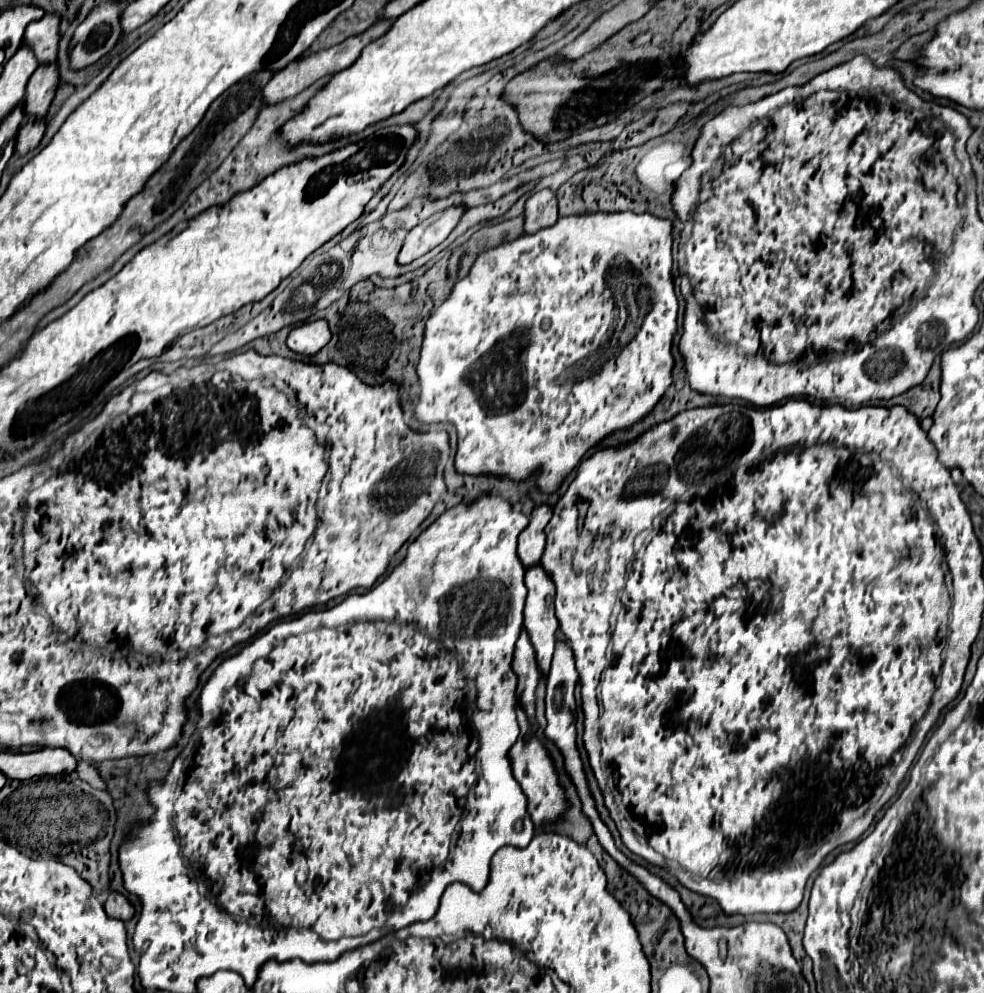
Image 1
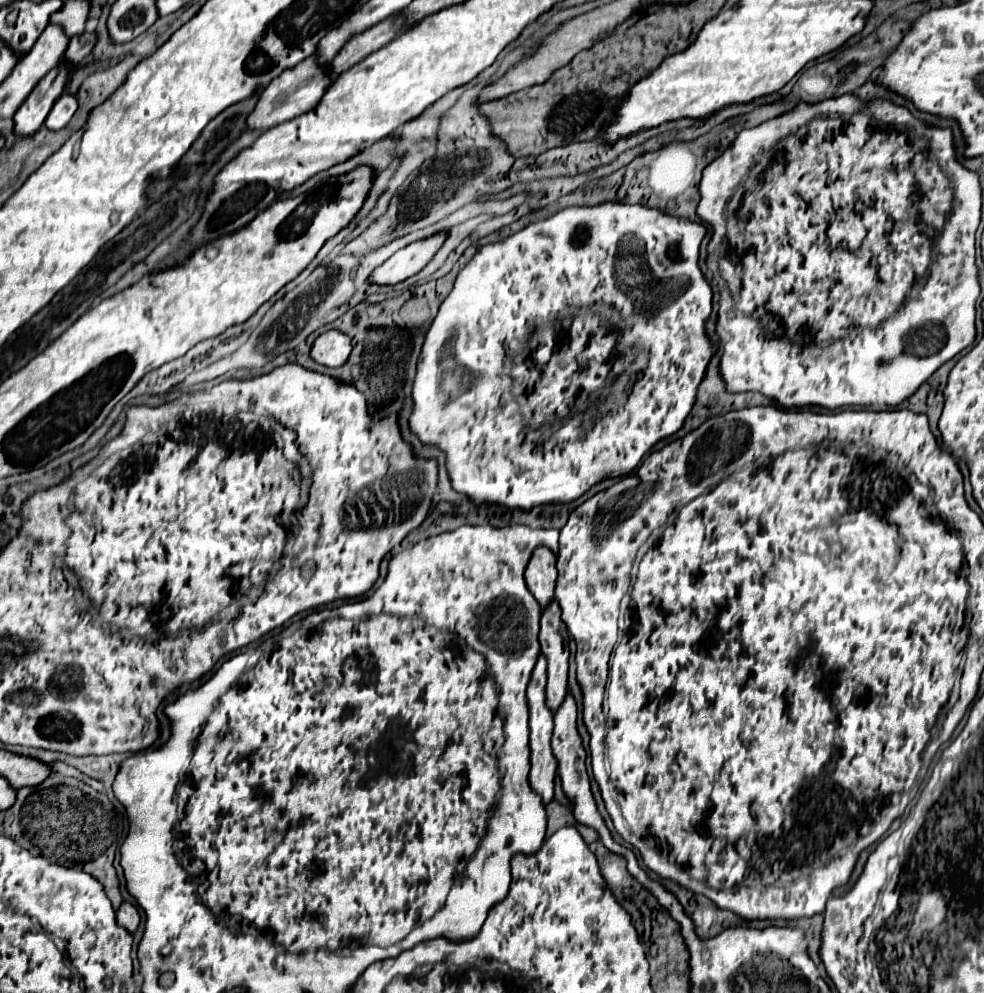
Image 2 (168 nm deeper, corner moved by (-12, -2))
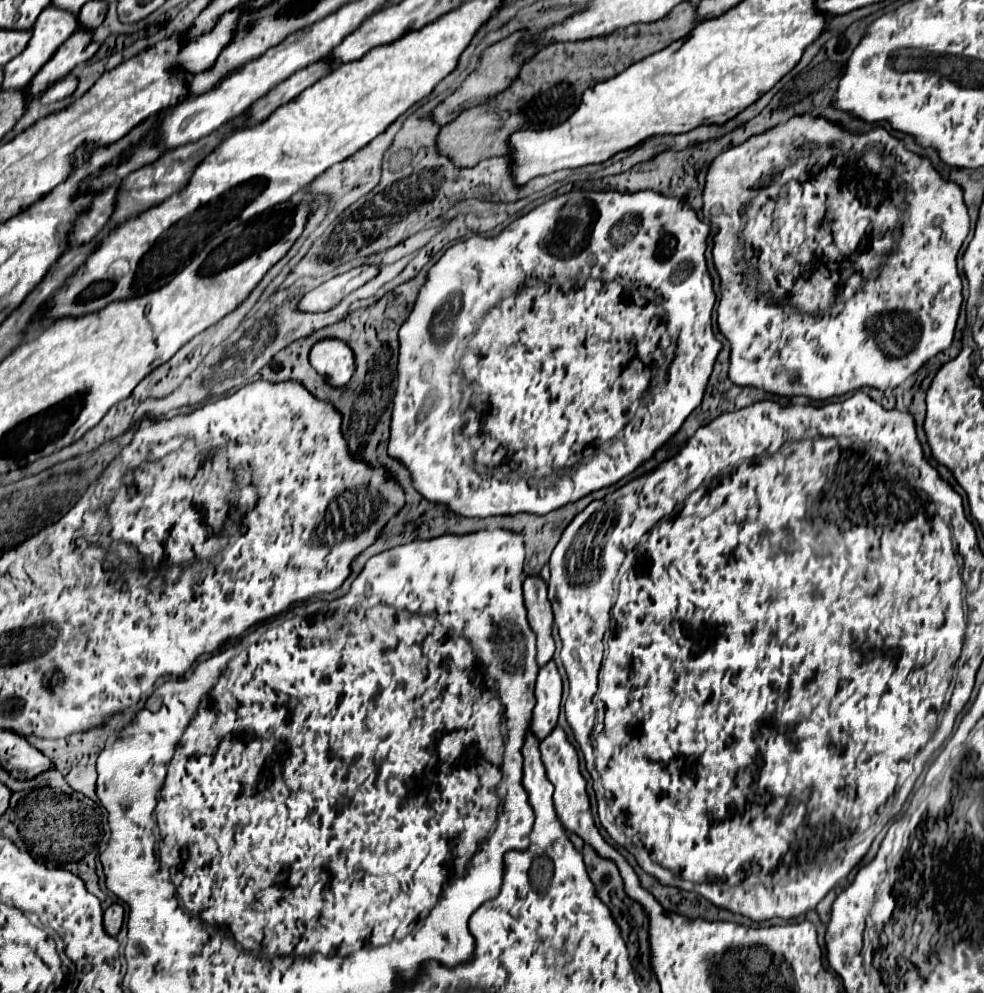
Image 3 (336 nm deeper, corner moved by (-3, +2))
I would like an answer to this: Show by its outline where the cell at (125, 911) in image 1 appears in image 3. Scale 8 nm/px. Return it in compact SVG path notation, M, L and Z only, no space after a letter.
M113 903L113 905L105 911L105 915L103 915L103 927L105 927L105 931L107 931L111 937L115 937L115 935L121 931L123 917L125 917L125 911L123 911L123 907L121 907L119 903Z

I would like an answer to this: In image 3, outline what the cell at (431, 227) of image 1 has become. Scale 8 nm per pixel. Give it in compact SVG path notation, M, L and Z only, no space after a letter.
M379 265L353 267L351 271L337 275L333 279L325 281L323 285L319 285L317 289L309 291L307 297L301 299L299 307L303 311L327 311L333 305L337 305L343 297L347 297L349 293L353 293L355 289L359 289L361 285L365 285L367 281L377 277L379 271L381 271Z

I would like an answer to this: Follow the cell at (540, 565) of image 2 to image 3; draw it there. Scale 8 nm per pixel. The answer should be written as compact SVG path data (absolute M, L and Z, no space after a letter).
M529 575L523 581L523 597L527 607L529 625L537 635L537 663L545 665L555 651L555 643L551 639L551 601L547 599L547 585L541 575Z

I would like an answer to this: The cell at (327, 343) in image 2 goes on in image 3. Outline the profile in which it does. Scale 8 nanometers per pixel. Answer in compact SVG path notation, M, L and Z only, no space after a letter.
M321 339L311 347L309 353L311 365L323 375L331 385L345 385L355 369L353 351L341 339Z

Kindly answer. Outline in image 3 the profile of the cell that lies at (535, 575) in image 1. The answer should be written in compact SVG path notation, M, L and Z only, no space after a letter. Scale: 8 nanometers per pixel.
M555 661L543 665L537 675L537 685L535 685L535 711L531 719L531 731L543 739L545 735L551 733L551 727L557 725L559 717L559 707L561 707L561 675L557 671Z

